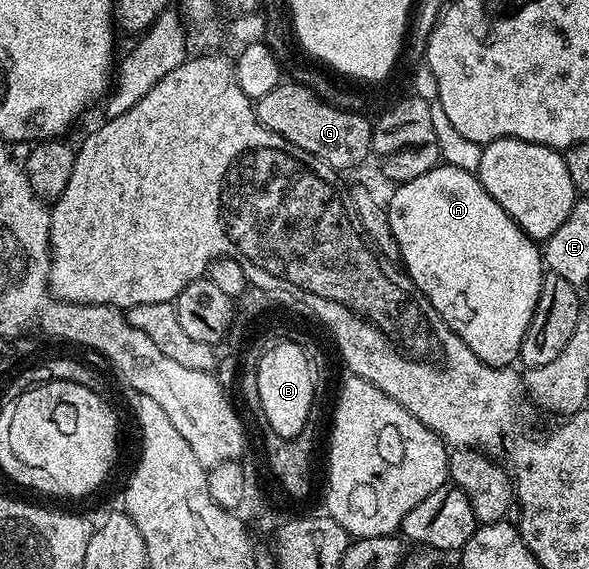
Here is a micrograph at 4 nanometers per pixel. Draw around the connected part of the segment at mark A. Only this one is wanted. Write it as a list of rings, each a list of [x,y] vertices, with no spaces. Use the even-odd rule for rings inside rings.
[[[438,165],[427,173],[394,186],[392,189],[394,190],[393,196],[390,197],[389,201],[387,200],[387,210],[390,217],[391,233],[394,234],[401,254],[400,262],[409,270],[410,280],[408,279],[408,282],[420,294],[425,295],[427,301],[431,301],[431,305],[435,305],[439,317],[443,317],[445,324],[463,340],[467,349],[471,349],[471,353],[475,353],[475,357],[479,357],[479,361],[492,367],[509,367],[513,365],[513,362],[516,364],[521,353],[521,342],[527,333],[527,325],[531,325],[531,317],[535,313],[535,305],[539,301],[539,289],[543,278],[542,248],[530,239],[527,233],[523,233],[523,229],[519,229],[517,222],[493,200],[491,193],[487,193],[487,189],[483,189],[483,185],[472,171],[455,169],[448,165]]]

